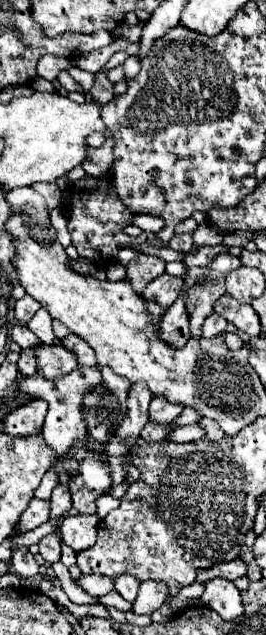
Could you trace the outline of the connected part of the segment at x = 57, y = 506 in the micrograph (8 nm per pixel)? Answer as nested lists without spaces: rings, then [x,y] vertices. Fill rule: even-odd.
[[[57,485],[51,495],[51,521],[57,521],[61,513],[71,509],[71,491],[69,485]]]

